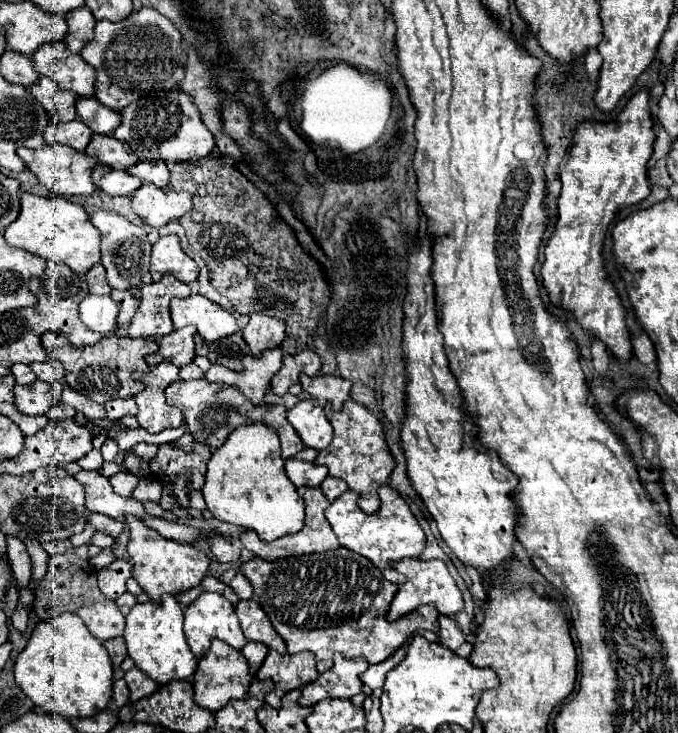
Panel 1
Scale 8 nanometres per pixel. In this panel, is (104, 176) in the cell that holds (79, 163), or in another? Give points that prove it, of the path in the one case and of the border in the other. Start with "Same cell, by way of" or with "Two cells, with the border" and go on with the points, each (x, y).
Two cells, with the border (96, 189), (95, 183), (92, 179), (92, 171), (98, 163)

